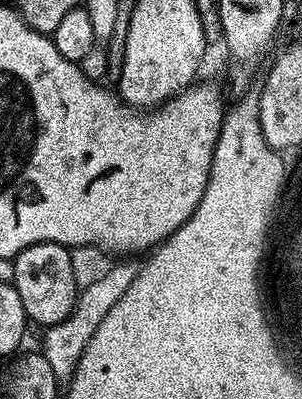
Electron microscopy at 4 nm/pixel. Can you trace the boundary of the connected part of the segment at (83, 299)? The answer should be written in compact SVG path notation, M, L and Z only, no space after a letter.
M124 261L118 265L109 266L102 277L94 283L79 290L76 305L72 313L64 321L47 328L42 335L41 350L48 365L52 366L52 371L56 373L60 381L69 380L74 374L75 367L79 363L79 358L83 355L84 349L91 340L92 334L99 328L100 322L108 315L113 305L123 297L128 291L128 286L138 275L139 264Z

